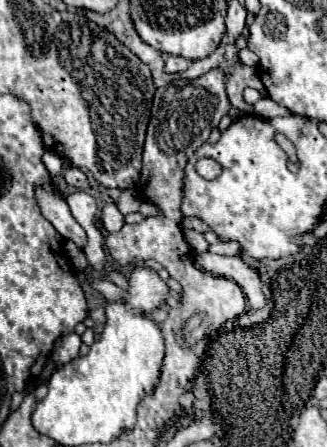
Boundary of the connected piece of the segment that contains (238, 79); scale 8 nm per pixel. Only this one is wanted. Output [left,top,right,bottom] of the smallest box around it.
[226,65,268,113]

